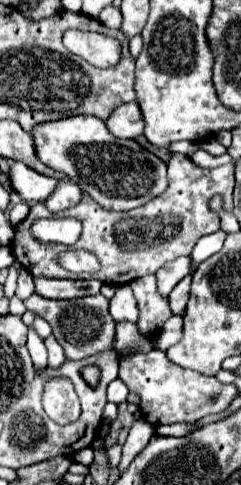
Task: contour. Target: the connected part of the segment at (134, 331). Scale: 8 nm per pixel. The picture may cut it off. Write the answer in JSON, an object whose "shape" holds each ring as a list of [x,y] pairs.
{"shape":[[[120,322],[116,324],[116,334],[114,334],[114,350],[124,352],[124,350],[134,350],[134,352],[148,352],[154,348],[148,338],[142,338],[140,330],[130,324],[130,322]]]}

